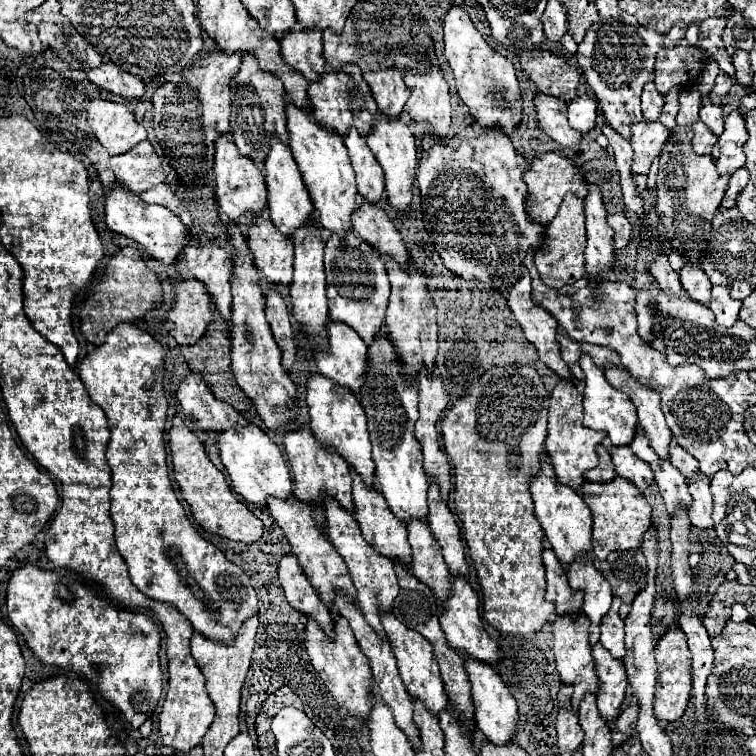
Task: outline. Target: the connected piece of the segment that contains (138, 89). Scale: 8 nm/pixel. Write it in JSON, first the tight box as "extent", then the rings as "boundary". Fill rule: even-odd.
{"extent":[85,62,143,98],"boundary":[[[103,62],[101,66],[97,68],[85,68],[87,70],[87,78],[97,84],[99,88],[107,90],[107,92],[113,92],[117,96],[125,96],[125,98],[141,98],[143,96],[143,82],[121,70],[119,66],[115,66],[113,62]]]}

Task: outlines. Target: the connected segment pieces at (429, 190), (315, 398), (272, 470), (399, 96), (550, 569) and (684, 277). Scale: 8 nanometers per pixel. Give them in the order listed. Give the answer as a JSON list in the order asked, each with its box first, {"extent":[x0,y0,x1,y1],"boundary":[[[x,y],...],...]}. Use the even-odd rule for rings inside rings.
[{"extent":[417,126,545,292],"boundary":[[[467,126],[451,140],[435,136],[423,136],[423,154],[419,160],[417,184],[421,190],[421,212],[429,230],[429,236],[453,274],[465,280],[477,278],[489,282],[493,290],[505,292],[523,274],[523,258],[529,248],[539,244],[545,228],[533,224],[525,212],[527,186],[523,182],[523,172],[529,170],[529,162],[515,150],[511,138],[499,128]]]},{"extent":[305,372,375,486],"boundary":[[[319,372],[309,374],[305,386],[307,386],[307,408],[311,416],[313,434],[327,446],[333,446],[347,460],[347,464],[351,464],[359,472],[363,482],[371,486],[373,476],[375,476],[375,464],[371,460],[371,440],[369,440],[369,430],[367,430],[367,418],[357,396],[345,386],[331,382]]]},{"extent":[215,422,291,508],"boundary":[[[249,422],[243,428],[227,428],[223,432],[215,432],[217,438],[217,448],[221,462],[225,470],[229,472],[231,484],[235,492],[239,492],[247,502],[263,508],[267,496],[277,496],[277,498],[291,498],[291,474],[289,466],[285,464],[285,458],[279,450],[279,446],[263,432],[259,430],[253,422]]]},{"extent":[365,68,411,118],"boundary":[[[397,68],[365,72],[365,80],[371,86],[379,110],[391,118],[397,118],[411,94],[403,82],[403,72]]]},{"extent":[543,548,583,614],"boundary":[[[543,548],[543,564],[545,564],[545,574],[547,574],[545,598],[555,602],[557,614],[579,614],[583,594],[579,594],[579,590],[571,590],[565,576],[565,568],[551,548]]]},{"extent":[679,262,711,304],"boundary":[[[687,262],[681,270],[679,270],[679,278],[681,278],[681,284],[685,288],[685,292],[701,302],[701,304],[707,304],[709,302],[709,292],[711,292],[711,282],[707,278],[707,274],[699,268],[697,262]]]}]

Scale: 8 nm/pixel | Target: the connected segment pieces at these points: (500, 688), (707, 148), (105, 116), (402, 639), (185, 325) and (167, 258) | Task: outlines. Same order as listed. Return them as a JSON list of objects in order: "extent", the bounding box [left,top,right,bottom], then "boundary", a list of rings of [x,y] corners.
[{"extent":[465,656,517,744],"boundary":[[[465,656],[465,670],[471,682],[471,698],[475,704],[475,724],[493,744],[507,744],[515,734],[517,724],[517,704],[501,676],[487,662],[479,662],[471,656]]]},{"extent":[693,120,717,154],"boundary":[[[697,120],[693,124],[693,132],[695,132],[695,136],[693,136],[693,150],[697,154],[711,154],[713,146],[717,144],[717,136],[711,134],[711,130],[707,130],[707,126],[701,120]]]},{"extent":[87,98,147,156],"boundary":[[[95,98],[87,108],[87,120],[93,134],[111,156],[125,154],[147,138],[145,128],[123,104]]]},{"extent":[383,614,447,714],"boundary":[[[383,614],[383,628],[385,634],[393,646],[395,658],[397,658],[397,666],[399,666],[399,674],[403,678],[403,684],[407,688],[409,694],[421,698],[425,702],[425,706],[431,710],[431,714],[439,714],[445,706],[447,706],[447,694],[443,688],[443,680],[439,674],[439,666],[435,662],[433,656],[433,646],[415,630],[409,630],[407,626],[403,626],[395,614]]]},{"extent":[167,280,215,344],"boundary":[[[183,280],[177,284],[175,304],[167,316],[167,330],[177,344],[195,344],[211,324],[215,314],[207,288],[197,280]]]},{"extent":[103,184,191,262],"boundary":[[[117,184],[109,188],[103,200],[105,200],[105,224],[109,226],[109,230],[139,242],[151,258],[157,258],[161,262],[173,262],[175,258],[179,258],[181,250],[191,242],[189,230],[171,210],[157,204],[145,204],[139,194],[131,194],[131,190],[127,190],[125,186]]]}]

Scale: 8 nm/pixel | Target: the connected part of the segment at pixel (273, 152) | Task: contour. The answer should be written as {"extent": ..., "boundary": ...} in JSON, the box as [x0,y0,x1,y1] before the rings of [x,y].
{"extent":[265,140,313,236],"boundary":[[[271,140],[269,144],[269,154],[265,158],[265,184],[267,184],[267,208],[269,208],[269,218],[273,220],[273,224],[285,234],[285,236],[293,236],[293,230],[297,226],[303,226],[313,212],[313,202],[309,198],[309,192],[305,188],[305,182],[301,178],[301,172],[297,168],[297,162],[293,160],[293,154],[289,150],[289,146],[285,146],[279,140]]]}

